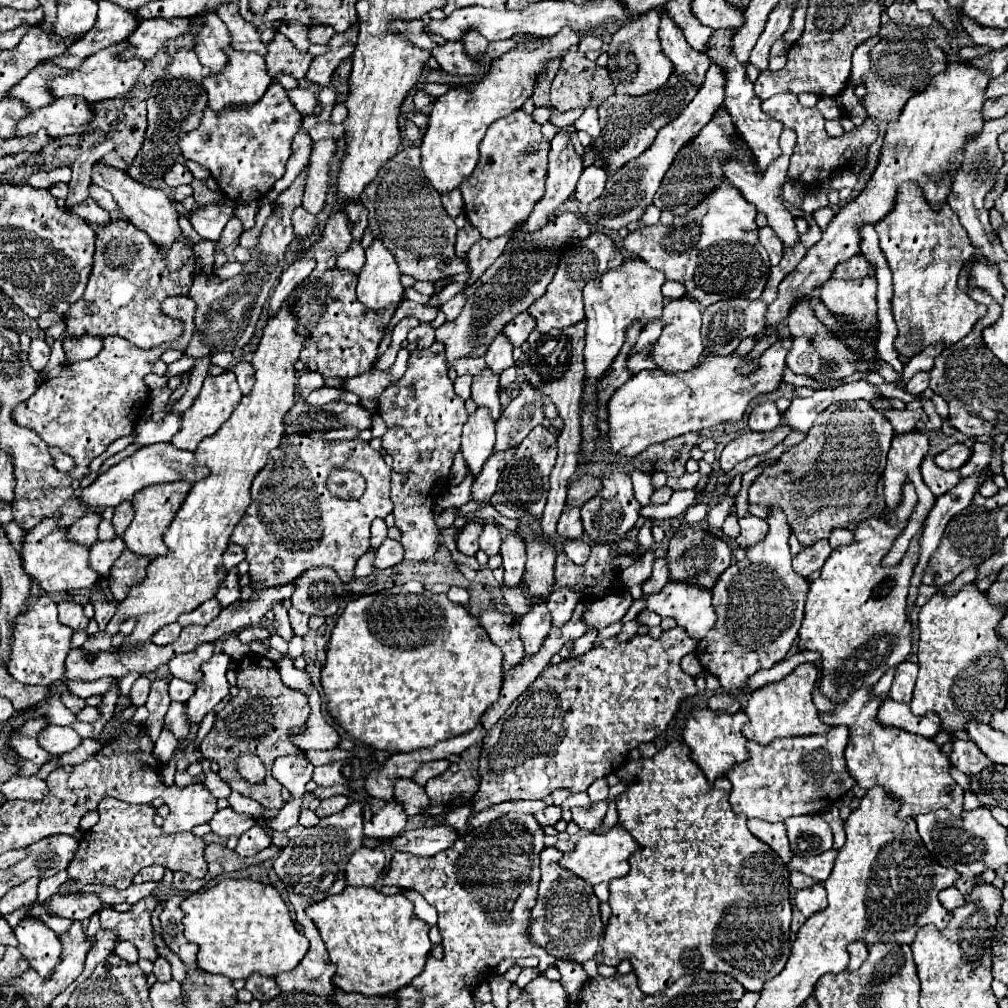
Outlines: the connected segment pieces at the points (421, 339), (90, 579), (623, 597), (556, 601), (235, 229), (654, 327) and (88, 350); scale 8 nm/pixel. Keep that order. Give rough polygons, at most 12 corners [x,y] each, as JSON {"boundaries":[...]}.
{"boundaries":[[[420,323],[408,333],[408,341],[420,349],[434,343],[430,323]],[[60,519],[26,531],[24,571],[46,593],[94,587],[90,547]],[[628,589],[596,599],[584,621],[602,629],[620,621],[632,605]],[[556,589],[548,599],[554,625],[566,623],[578,601],[576,591]],[[232,217],[222,231],[218,251],[224,251],[242,233],[242,221]],[[660,319],[642,329],[630,355],[642,351],[646,345],[660,337]],[[100,337],[68,339],[66,359],[94,357],[102,349]]]}

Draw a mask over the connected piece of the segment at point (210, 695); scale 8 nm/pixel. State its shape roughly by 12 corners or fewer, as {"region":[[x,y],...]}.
{"region":[[224,653],[202,665],[204,681],[186,703],[190,725],[228,695]]}

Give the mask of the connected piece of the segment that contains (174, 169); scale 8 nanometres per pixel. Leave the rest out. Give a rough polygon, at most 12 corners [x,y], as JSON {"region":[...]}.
{"region":[[176,163],[166,171],[164,181],[170,187],[192,183],[188,167]]}

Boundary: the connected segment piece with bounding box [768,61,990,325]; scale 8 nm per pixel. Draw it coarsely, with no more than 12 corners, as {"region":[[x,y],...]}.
{"region":[[958,61],[888,123],[862,193],[780,283],[768,325],[860,253],[860,227],[918,183],[946,205],[982,131],[988,73]]}

